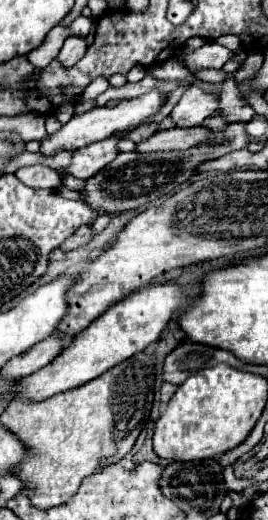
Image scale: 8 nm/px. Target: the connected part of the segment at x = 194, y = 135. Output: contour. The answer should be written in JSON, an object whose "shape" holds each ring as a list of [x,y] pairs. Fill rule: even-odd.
{"shape":[[[206,126],[160,130],[148,140],[136,144],[138,152],[186,152],[192,146],[200,146],[210,138],[212,130]]]}

